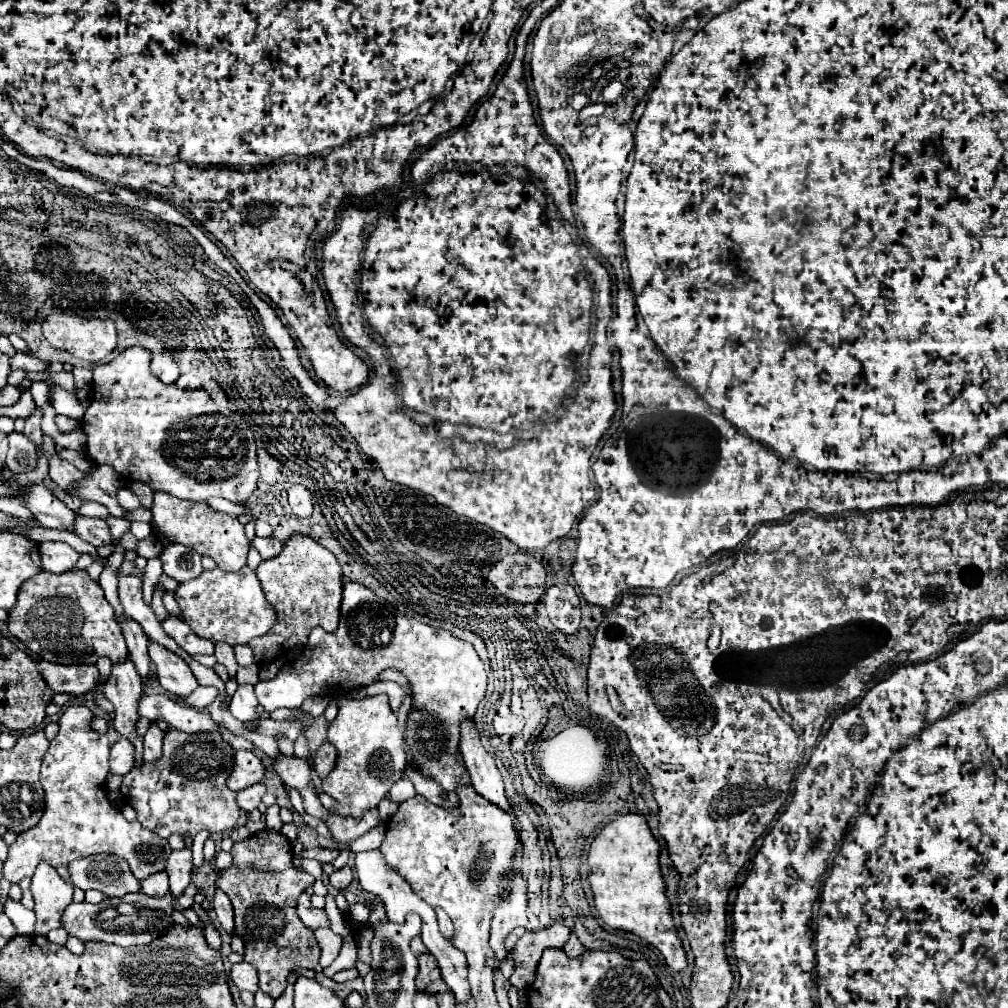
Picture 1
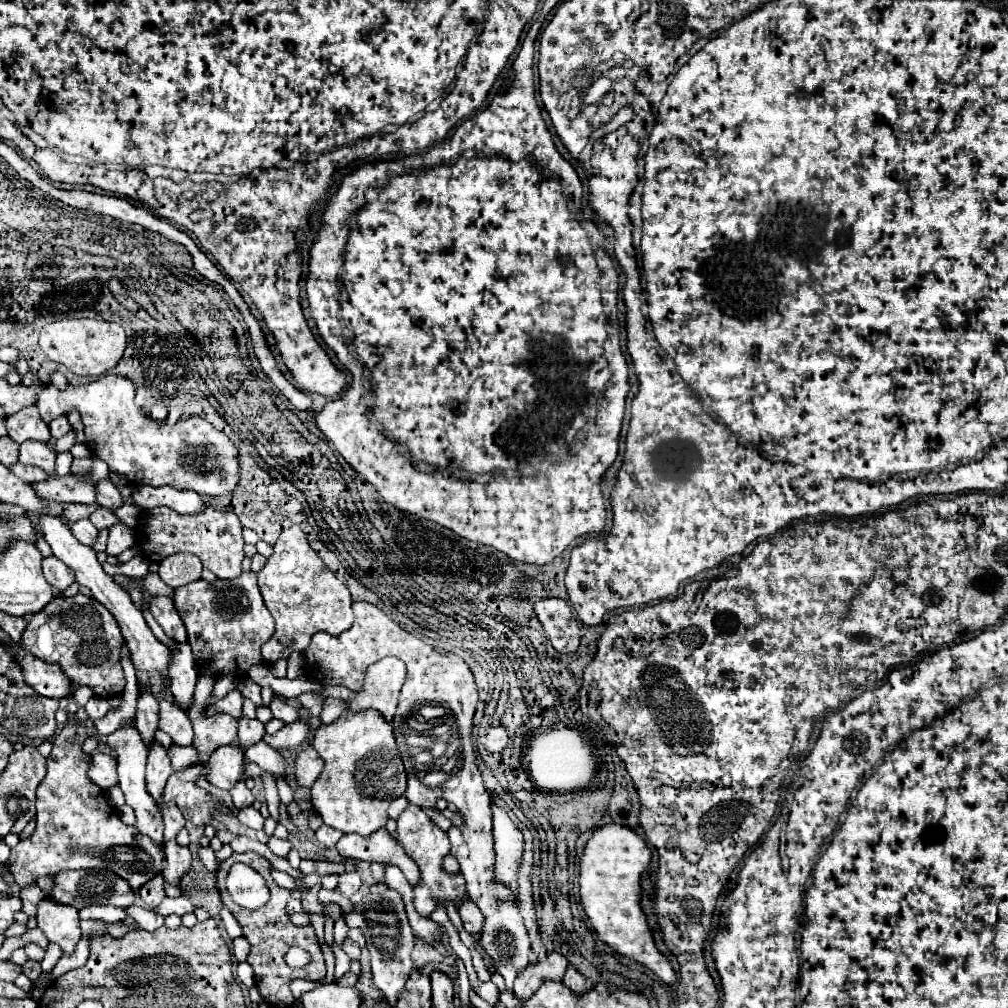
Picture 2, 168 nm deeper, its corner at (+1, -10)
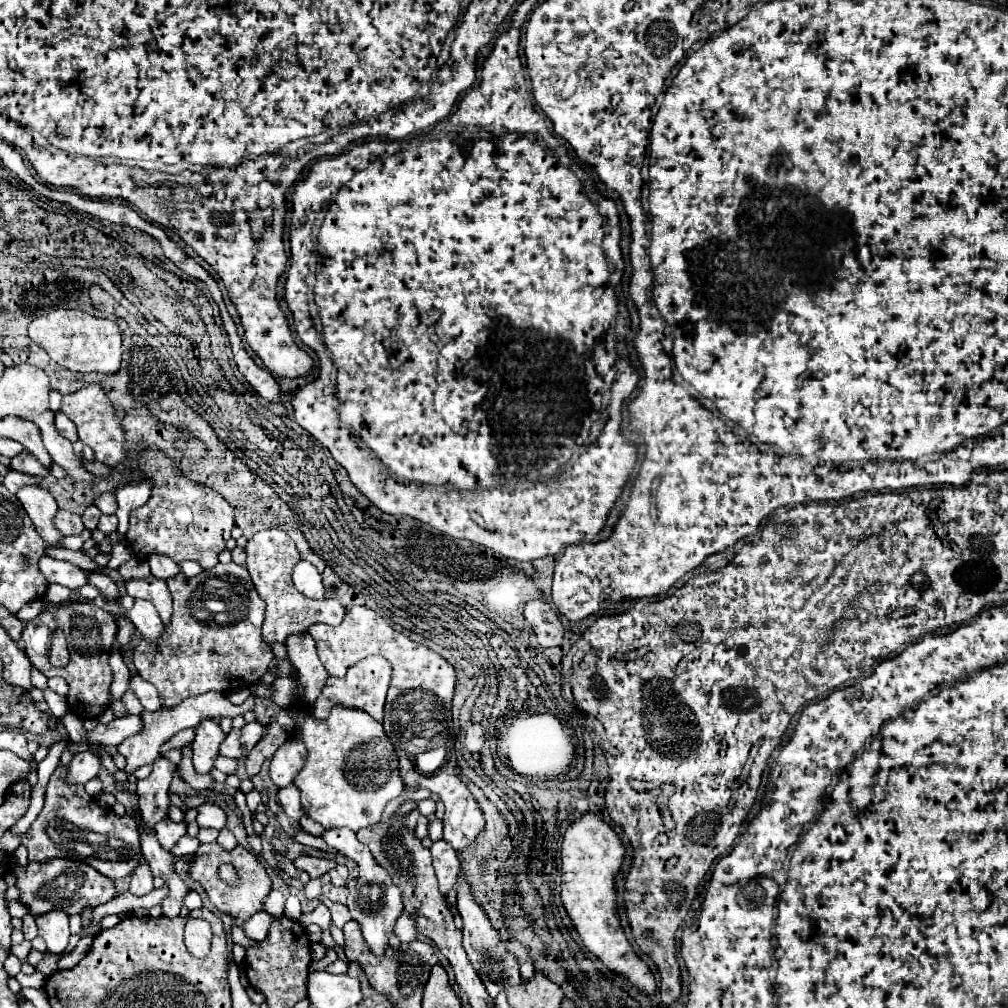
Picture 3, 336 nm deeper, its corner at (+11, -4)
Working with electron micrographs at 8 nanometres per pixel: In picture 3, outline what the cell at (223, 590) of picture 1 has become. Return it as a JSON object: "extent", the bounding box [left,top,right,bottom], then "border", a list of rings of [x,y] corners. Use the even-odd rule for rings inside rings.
{"extent":[133,563,273,707],"border":[[[219,563],[189,579],[179,573],[167,579],[167,585],[173,597],[173,615],[169,623],[165,623],[164,634],[156,643],[140,636],[133,645],[135,669],[145,681],[157,687],[161,705],[175,707],[193,695],[207,691],[233,691],[261,681],[273,653],[271,645],[265,643],[261,635],[265,601],[257,595],[247,569],[235,563]],[[207,599],[221,599],[229,603],[231,621],[225,625],[215,623],[213,617],[209,617],[209,611],[203,611],[203,603]]]}

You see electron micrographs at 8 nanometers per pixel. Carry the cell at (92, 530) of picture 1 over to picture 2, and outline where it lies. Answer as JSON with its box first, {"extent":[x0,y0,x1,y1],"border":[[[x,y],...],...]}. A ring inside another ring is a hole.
{"extent":[69,519,97,547],"border":[[[81,519],[81,521],[73,523],[69,529],[71,529],[73,537],[75,537],[79,543],[83,543],[83,545],[87,545],[87,547],[93,547],[93,543],[95,543],[95,539],[97,539],[97,529],[95,529],[95,525],[93,525],[89,519]]]}

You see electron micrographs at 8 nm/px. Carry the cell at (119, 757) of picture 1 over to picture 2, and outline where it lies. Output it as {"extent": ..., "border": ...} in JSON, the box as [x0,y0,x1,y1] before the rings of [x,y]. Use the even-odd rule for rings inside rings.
{"extent":[89,751,117,789],"border":[[[95,751],[95,753],[91,753],[91,757],[93,757],[93,767],[91,767],[91,771],[89,771],[89,779],[93,781],[93,783],[97,783],[101,789],[109,789],[109,787],[113,787],[113,785],[117,785],[117,771],[115,771],[115,767],[117,767],[117,763],[115,763],[115,757],[111,757],[111,755],[105,755],[105,753],[101,753],[101,751]]]}

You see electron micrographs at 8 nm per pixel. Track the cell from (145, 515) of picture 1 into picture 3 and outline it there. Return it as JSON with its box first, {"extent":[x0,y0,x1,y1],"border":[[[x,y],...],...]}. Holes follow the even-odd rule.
{"extent":[83,505,101,531],"border":[[[89,505],[89,507],[85,509],[85,515],[83,515],[83,523],[85,523],[85,527],[93,531],[93,529],[97,527],[99,517],[101,517],[101,511],[99,511],[95,505]]]}

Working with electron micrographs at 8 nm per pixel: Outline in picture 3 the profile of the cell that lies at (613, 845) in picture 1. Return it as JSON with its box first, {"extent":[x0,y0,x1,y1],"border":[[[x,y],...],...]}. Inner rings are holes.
{"extent":[561,813,657,997],"border":[[[587,813],[577,821],[571,821],[561,845],[561,901],[583,945],[605,963],[609,973],[625,977],[641,995],[651,997],[657,989],[655,977],[647,969],[645,961],[633,953],[619,925],[615,907],[617,891],[613,877],[623,863],[623,855],[625,847],[621,839],[601,817]]]}

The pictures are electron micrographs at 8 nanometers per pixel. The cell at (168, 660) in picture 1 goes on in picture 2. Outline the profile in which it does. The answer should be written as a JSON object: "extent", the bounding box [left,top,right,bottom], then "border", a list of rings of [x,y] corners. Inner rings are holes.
{"extent":[41,515,171,683],"border":[[[41,515],[41,529],[43,529],[43,537],[45,541],[51,545],[53,549],[53,555],[57,559],[61,559],[67,567],[71,567],[75,571],[75,579],[79,585],[85,585],[91,589],[91,595],[93,599],[97,599],[99,603],[103,603],[111,615],[117,619],[119,627],[121,627],[121,633],[127,641],[127,647],[131,651],[131,659],[133,659],[133,665],[135,669],[143,669],[143,671],[157,671],[163,679],[163,683],[169,683],[169,663],[171,663],[171,649],[165,647],[161,641],[157,641],[157,637],[151,633],[151,629],[147,627],[145,619],[143,619],[143,613],[133,605],[131,597],[113,581],[113,577],[109,577],[103,567],[97,563],[97,557],[95,557],[95,551],[87,545],[81,545],[69,531],[67,525],[61,523],[61,519],[57,517],[51,517],[51,515]]]}

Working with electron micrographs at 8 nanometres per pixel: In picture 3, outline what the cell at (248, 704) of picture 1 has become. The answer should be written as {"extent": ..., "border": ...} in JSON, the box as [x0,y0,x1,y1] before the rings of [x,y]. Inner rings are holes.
{"extent":[219,721,263,759],"border":[[[253,721],[253,723],[247,723],[241,731],[231,731],[225,741],[221,743],[221,749],[219,753],[223,757],[231,757],[231,759],[245,759],[247,753],[257,745],[257,741],[261,739],[263,735],[263,725]]]}

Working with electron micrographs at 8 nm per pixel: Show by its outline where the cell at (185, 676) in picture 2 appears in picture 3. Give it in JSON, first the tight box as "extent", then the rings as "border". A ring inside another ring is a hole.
{"extent":[127,599,163,641],"border":[[[135,599],[135,605],[133,609],[127,611],[127,617],[133,621],[133,625],[137,627],[137,631],[147,637],[149,641],[155,641],[163,631],[163,623],[159,619],[159,613],[157,609],[153,607],[153,603],[149,601],[143,601],[143,599]]]}

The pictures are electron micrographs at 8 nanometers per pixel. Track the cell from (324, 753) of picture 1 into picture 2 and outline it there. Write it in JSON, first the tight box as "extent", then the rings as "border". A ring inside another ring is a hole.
{"extent":[295,747,323,787],"border":[[[307,747],[305,751],[301,751],[295,759],[295,777],[299,781],[299,785],[303,787],[311,787],[315,783],[315,779],[321,775],[323,771],[323,759],[317,755],[317,751],[313,747]]]}

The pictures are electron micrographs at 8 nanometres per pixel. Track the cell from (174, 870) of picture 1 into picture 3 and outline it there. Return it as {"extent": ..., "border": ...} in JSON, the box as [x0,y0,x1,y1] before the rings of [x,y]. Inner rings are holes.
{"extent":[155,819,187,851],"border":[[[165,819],[165,821],[157,821],[157,825],[155,825],[157,841],[159,841],[161,847],[167,849],[167,851],[179,841],[179,837],[181,837],[185,831],[187,831],[185,821],[181,821],[181,823],[173,823],[171,819]]]}

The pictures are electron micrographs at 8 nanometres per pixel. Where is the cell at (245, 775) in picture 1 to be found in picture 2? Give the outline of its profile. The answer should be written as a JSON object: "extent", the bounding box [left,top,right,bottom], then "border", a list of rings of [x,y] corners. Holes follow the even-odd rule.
{"extent":[207,745,245,791],"border":[[[231,745],[219,747],[209,757],[207,765],[209,765],[207,781],[223,791],[231,791],[235,787],[235,783],[243,779],[245,759],[237,747],[231,747]]]}

